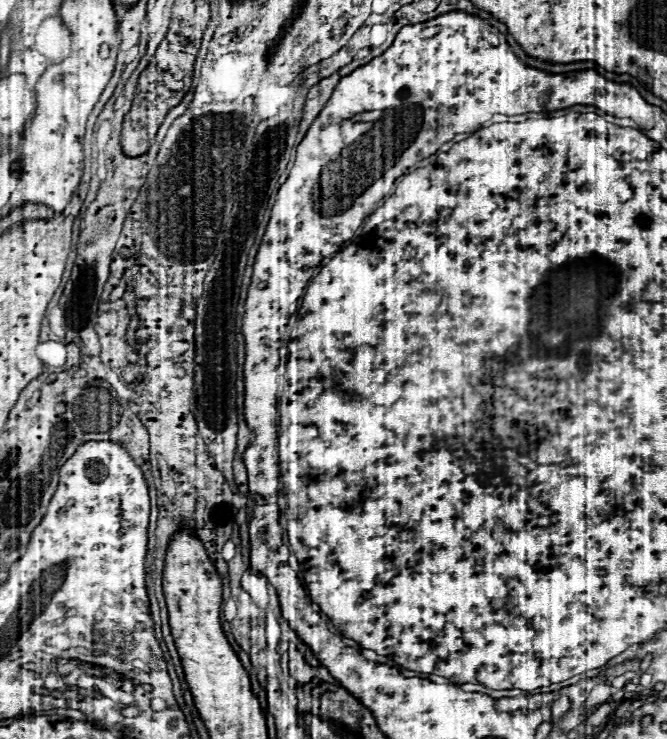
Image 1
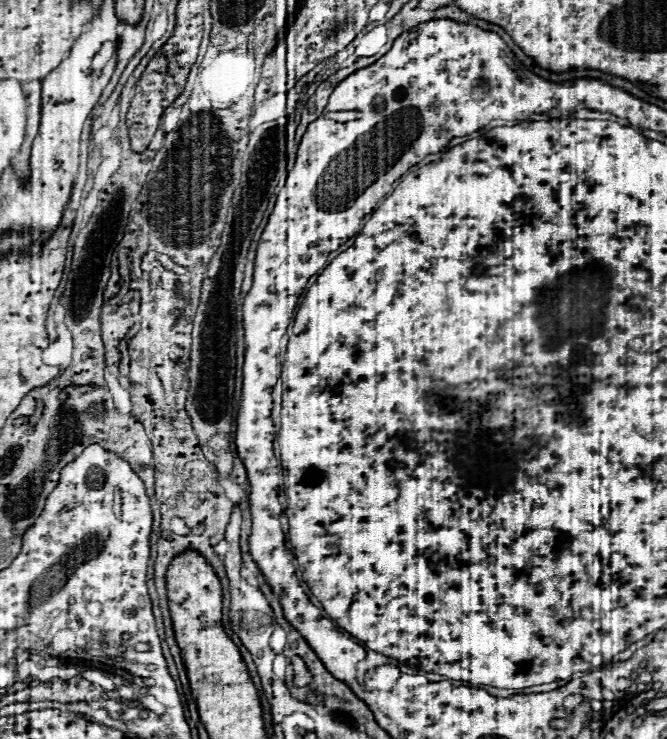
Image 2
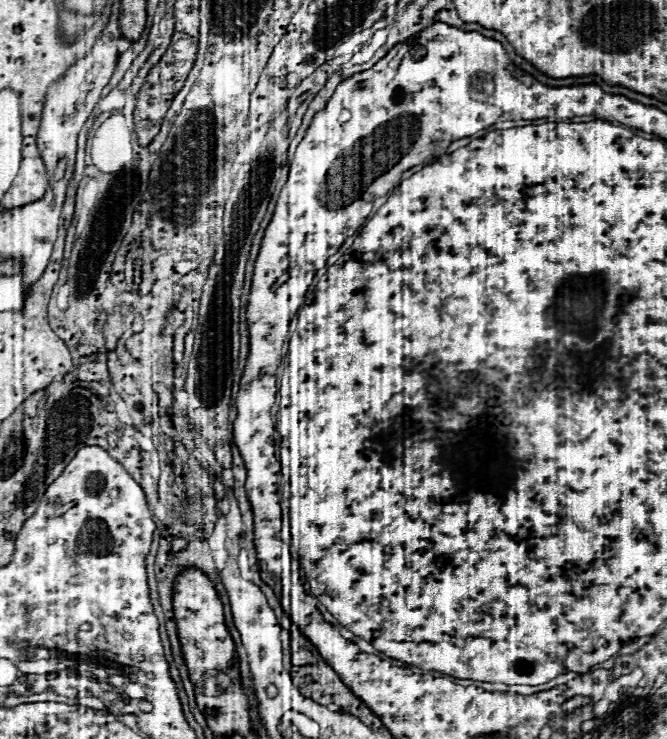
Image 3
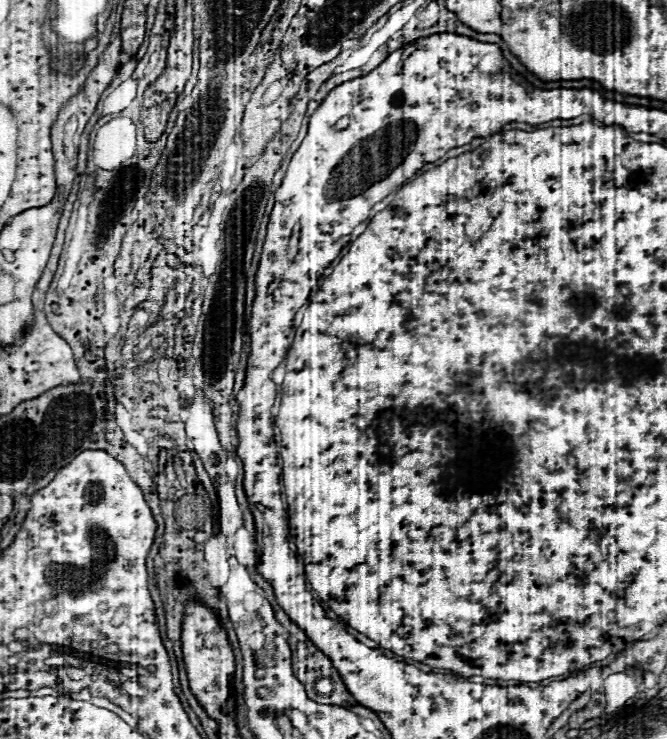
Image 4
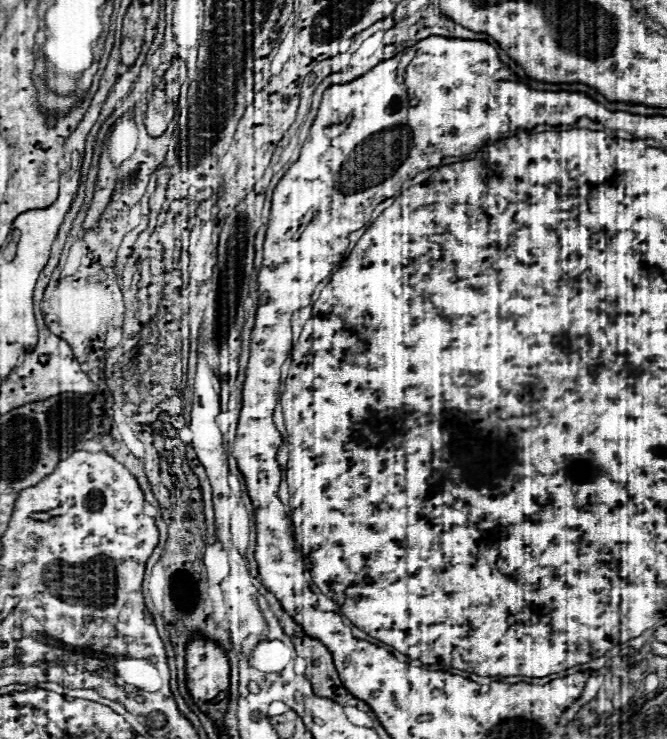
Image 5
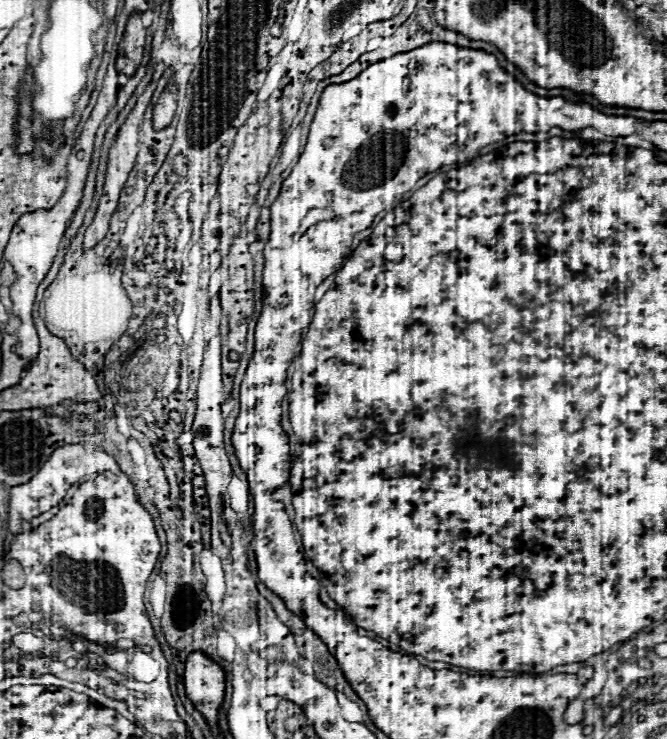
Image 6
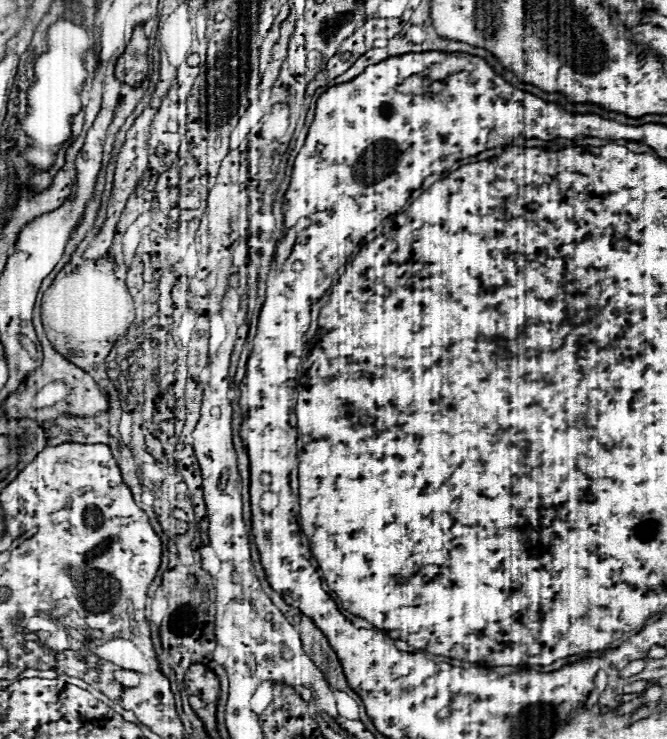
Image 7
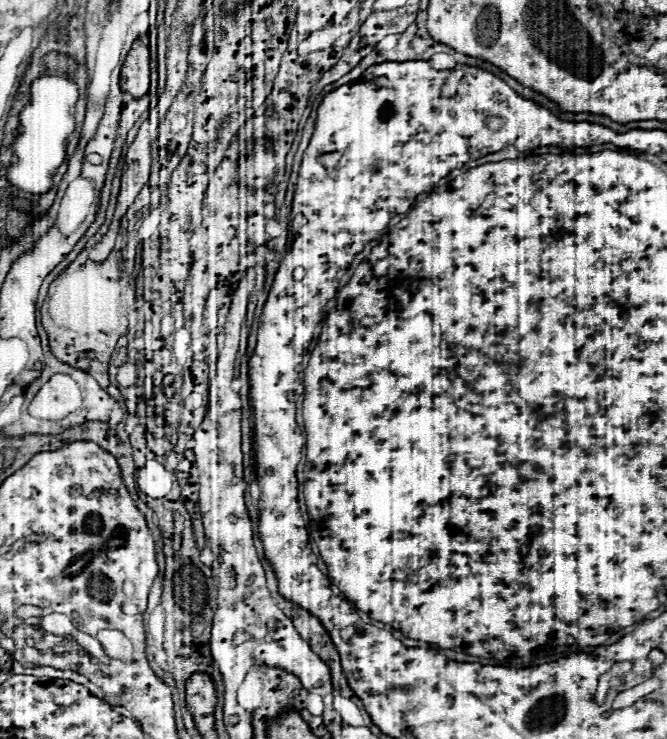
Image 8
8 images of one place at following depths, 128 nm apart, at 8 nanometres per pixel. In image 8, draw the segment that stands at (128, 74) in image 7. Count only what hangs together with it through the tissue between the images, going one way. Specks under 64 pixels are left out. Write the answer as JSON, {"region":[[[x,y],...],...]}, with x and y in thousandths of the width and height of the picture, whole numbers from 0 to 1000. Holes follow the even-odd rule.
{"region":[[[210,54],[198,60],[198,68],[189,76],[183,100],[180,100],[180,119],[201,133],[213,133],[222,127],[225,119],[225,70]]]}

